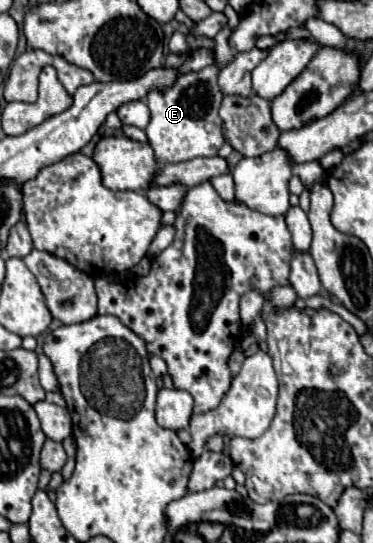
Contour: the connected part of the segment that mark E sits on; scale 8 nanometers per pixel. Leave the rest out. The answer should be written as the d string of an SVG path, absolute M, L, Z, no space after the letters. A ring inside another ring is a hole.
M206 66L200 72L184 74L184 78L178 78L176 86L172 86L164 94L152 90L146 96L146 104L152 112L152 118L144 132L158 164L186 162L192 158L208 158L218 154L220 146L224 144L224 134L222 120L218 116L222 94L216 84L216 78L218 68Z

